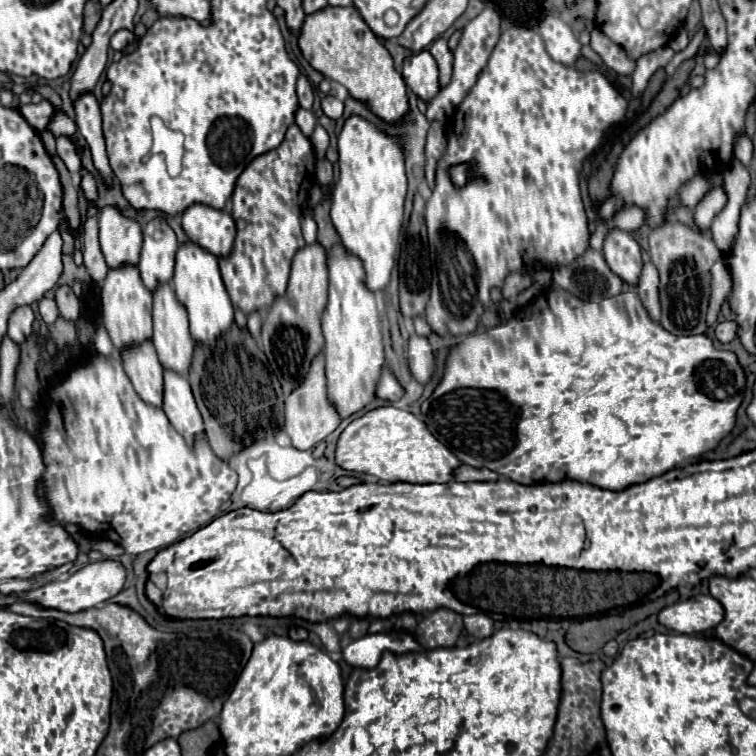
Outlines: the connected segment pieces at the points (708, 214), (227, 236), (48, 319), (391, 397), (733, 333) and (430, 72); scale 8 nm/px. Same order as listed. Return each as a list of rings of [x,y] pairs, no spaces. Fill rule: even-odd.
[[[717,187],[717,189],[711,189],[703,201],[693,209],[695,211],[695,223],[699,225],[699,229],[709,229],[711,227],[711,221],[713,217],[727,205],[727,193],[723,187]]]
[[[195,203],[183,211],[181,223],[193,243],[217,257],[229,255],[235,241],[235,221],[225,209]]]
[[[47,297],[39,299],[39,307],[37,307],[37,309],[39,309],[41,319],[43,319],[47,325],[55,323],[55,319],[59,317],[59,311],[57,311],[57,305],[55,305],[53,299],[47,299]]]
[[[383,367],[383,373],[381,373],[381,379],[379,379],[379,383],[377,383],[377,397],[381,397],[381,399],[385,399],[385,401],[399,401],[401,397],[403,397],[403,387],[399,385],[399,381],[395,379],[395,375],[387,369],[387,367]]]
[[[723,321],[715,327],[715,337],[721,343],[731,343],[737,337],[737,323],[735,321]]]
[[[427,49],[405,57],[401,75],[405,85],[423,101],[431,101],[439,93],[437,61]]]

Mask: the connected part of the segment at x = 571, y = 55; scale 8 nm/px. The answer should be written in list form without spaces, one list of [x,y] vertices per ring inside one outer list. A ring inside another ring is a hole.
[[[545,15],[539,23],[539,33],[545,41],[547,53],[563,63],[563,65],[573,65],[577,61],[577,57],[581,55],[581,43],[577,41],[577,37],[573,35],[571,27],[565,23],[565,19],[561,19],[559,15]]]

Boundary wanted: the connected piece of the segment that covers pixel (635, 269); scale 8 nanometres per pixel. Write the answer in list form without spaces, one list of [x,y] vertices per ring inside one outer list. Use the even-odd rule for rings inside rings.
[[[613,227],[605,237],[603,255],[609,269],[613,269],[613,273],[617,273],[623,281],[631,285],[639,281],[643,261],[639,243],[631,237],[631,233]]]

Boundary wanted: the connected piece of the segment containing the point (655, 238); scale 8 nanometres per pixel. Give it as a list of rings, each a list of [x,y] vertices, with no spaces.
[[[667,221],[661,227],[651,229],[649,255],[661,277],[659,285],[663,307],[661,325],[673,335],[705,333],[707,331],[705,315],[711,297],[711,267],[717,259],[721,259],[715,241],[689,225]]]

